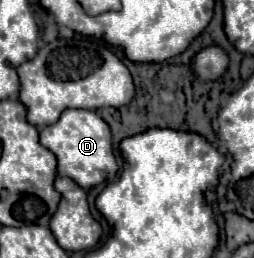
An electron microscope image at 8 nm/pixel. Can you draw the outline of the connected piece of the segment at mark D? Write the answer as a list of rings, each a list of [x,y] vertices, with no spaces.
[[[64,110],[60,120],[40,130],[40,144],[52,150],[58,158],[58,174],[72,178],[82,188],[108,182],[116,176],[118,164],[112,150],[110,126],[96,110]]]

